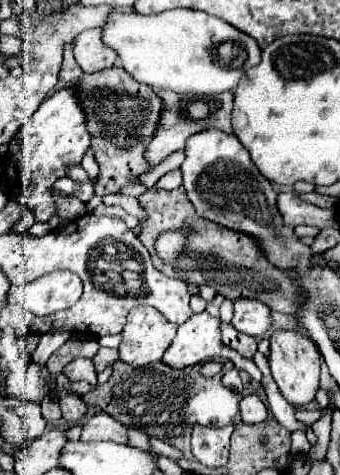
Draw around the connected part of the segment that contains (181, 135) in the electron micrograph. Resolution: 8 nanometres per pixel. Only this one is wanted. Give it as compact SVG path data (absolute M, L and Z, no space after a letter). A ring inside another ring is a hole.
M158 91L166 103L166 115L162 115L162 127L158 127L158 133L150 141L150 147L146 149L146 159L150 165L158 165L164 161L170 153L184 149L186 141L204 131L204 129L220 129L232 135L232 125L230 125L230 115L232 115L232 103L234 95L228 93L218 93L218 95L180 95L174 91Z

